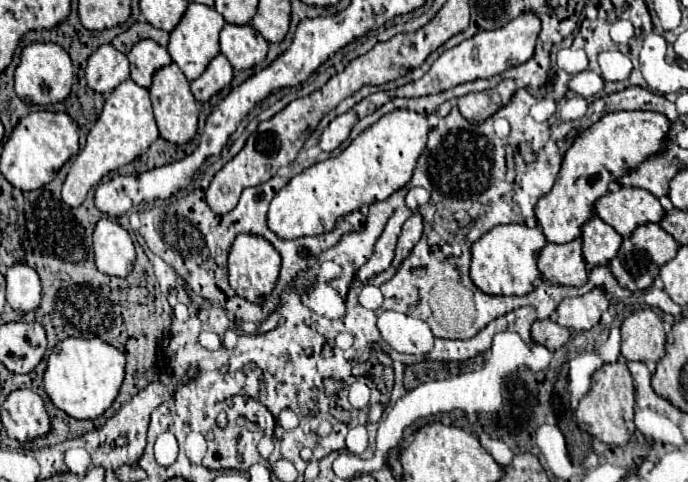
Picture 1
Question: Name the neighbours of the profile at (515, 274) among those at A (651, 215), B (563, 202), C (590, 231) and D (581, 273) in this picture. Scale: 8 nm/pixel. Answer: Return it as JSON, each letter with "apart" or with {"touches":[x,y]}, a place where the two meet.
{"A":"apart","B":{"touches":[543,233]},"C":"apart","D":{"touches":[537,260]}}

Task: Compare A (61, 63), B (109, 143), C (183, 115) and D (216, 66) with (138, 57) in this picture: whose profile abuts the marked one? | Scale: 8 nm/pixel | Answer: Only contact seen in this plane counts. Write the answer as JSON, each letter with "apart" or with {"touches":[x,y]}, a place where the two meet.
{"A":"apart","B":{"touches":[137,84]},"C":{"touches":[156,71]},"D":"apart"}

